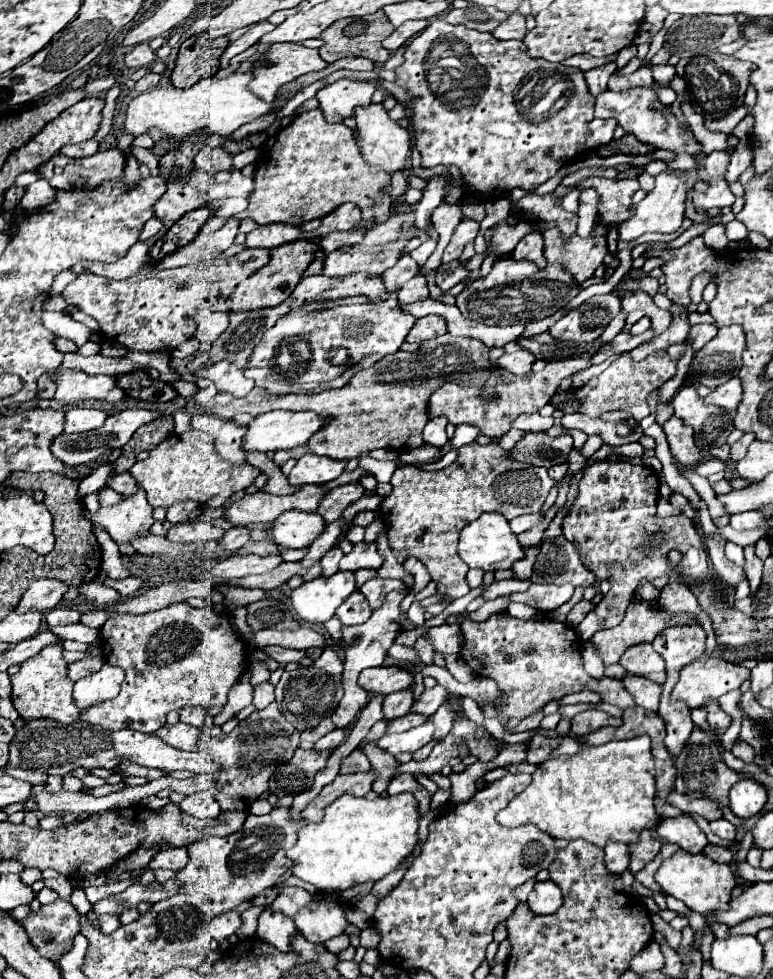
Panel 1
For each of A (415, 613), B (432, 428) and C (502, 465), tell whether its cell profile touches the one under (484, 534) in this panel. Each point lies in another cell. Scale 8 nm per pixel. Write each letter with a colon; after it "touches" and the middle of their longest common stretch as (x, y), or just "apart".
A: apart
B: apart
C: touches (469, 523)

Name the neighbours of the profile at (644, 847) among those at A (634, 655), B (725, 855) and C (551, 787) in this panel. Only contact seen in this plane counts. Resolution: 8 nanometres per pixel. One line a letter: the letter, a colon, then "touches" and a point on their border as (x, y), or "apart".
A: apart
B: apart
C: touches (638, 837)

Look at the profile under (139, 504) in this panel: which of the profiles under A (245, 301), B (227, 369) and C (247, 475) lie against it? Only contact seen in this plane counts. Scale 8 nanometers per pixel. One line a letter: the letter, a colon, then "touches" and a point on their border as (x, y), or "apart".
A: apart
B: apart
C: touches (146, 496)

